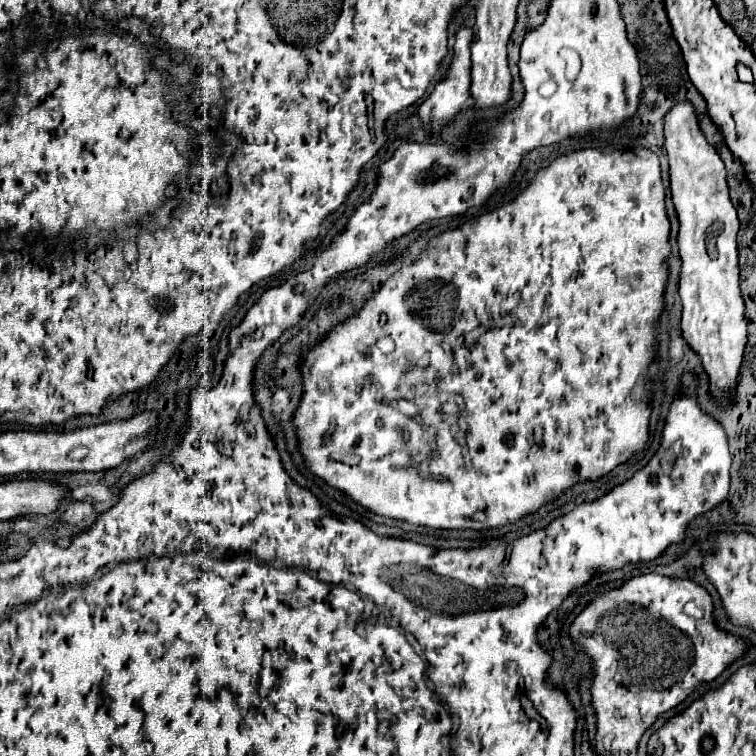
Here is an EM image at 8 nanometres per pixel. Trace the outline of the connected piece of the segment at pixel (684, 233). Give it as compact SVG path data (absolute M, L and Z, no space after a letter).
M689 102L675 104L665 118L665 150L669 158L671 198L679 220L677 246L683 260L679 280L679 296L683 302L681 334L701 356L703 368L711 380L713 396L733 396L747 340L747 322L739 290L735 242L739 220L729 200L725 164L717 150L707 144Z

